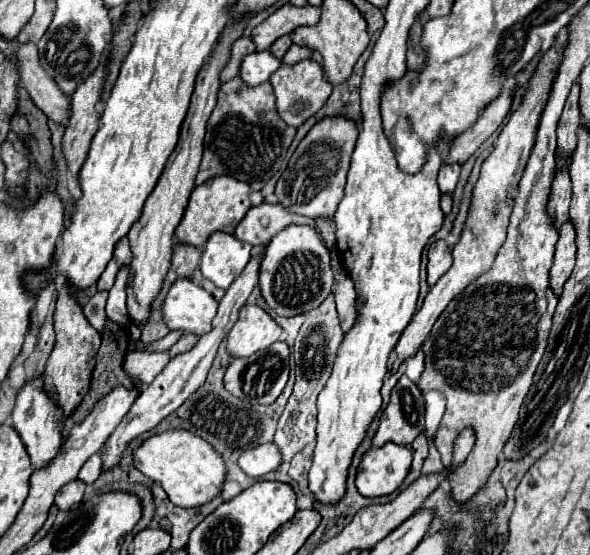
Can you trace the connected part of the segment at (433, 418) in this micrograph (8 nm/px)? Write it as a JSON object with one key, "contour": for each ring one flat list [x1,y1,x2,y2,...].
{"contour":[[426,392,424,400,426,400,426,436,430,440,434,438,440,418,444,414,444,396,440,392]]}

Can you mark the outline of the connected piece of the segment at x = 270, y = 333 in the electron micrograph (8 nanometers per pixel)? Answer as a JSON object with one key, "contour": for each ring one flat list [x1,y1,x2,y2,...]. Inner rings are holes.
{"contour":[[242,306,238,322,228,334,228,354,246,358,280,340,282,328,260,306]]}

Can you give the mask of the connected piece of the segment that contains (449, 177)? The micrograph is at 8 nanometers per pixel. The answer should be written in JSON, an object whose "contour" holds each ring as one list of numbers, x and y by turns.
{"contour":[[442,160,440,164,440,172,438,172,438,186,442,192,454,192,454,186,458,182,458,174,460,174,460,164,446,164]]}

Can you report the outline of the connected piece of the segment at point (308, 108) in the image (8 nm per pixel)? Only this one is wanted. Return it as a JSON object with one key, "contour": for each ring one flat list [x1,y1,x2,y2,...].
{"contour":[[300,60,298,64,292,64,292,66,280,64,280,68,270,76,270,84,274,88,276,108,280,112,280,118,294,128,304,124,310,116,314,116,324,106,324,102,332,92,330,82,324,78,322,68,314,60]]}

